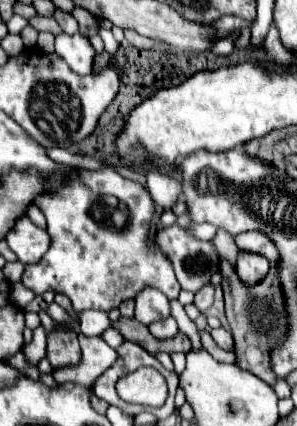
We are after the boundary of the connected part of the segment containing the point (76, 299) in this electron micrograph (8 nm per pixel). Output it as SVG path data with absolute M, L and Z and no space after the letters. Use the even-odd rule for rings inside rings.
M82 170L74 178L68 178L64 186L60 186L54 194L44 194L34 200L34 204L44 212L48 220L48 234L50 234L50 248L46 256L38 264L30 264L24 268L22 274L22 284L30 288L34 294L44 294L48 290L66 294L72 302L72 308L76 312L82 310L104 310L110 312L112 308L118 308L126 300L134 300L138 292L144 288L158 288L162 290L170 300L176 300L180 294L180 284L172 272L172 262L168 256L156 248L156 240L150 238L150 228L154 220L154 200L150 192L128 178L122 178L114 170ZM104 196L116 196L120 204L128 208L128 226L118 230L118 228L106 228L104 224L98 224L92 218L92 208L104 198Z

